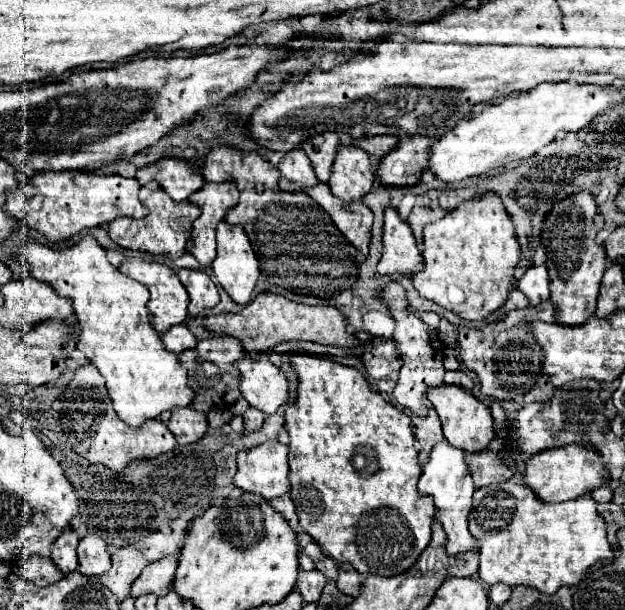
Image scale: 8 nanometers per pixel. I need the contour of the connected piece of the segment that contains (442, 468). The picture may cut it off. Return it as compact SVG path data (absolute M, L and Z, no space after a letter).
M447 441L437 443L431 449L429 459L423 463L423 473L419 479L419 491L423 495L433 495L437 519L443 523L443 529L447 533L447 553L459 555L463 551L475 549L477 541L473 539L473 535L469 533L469 527L467 527L467 517L471 511L471 497L475 493L475 487L473 487L471 471L465 463L465 451L459 451L457 447L449 445Z

